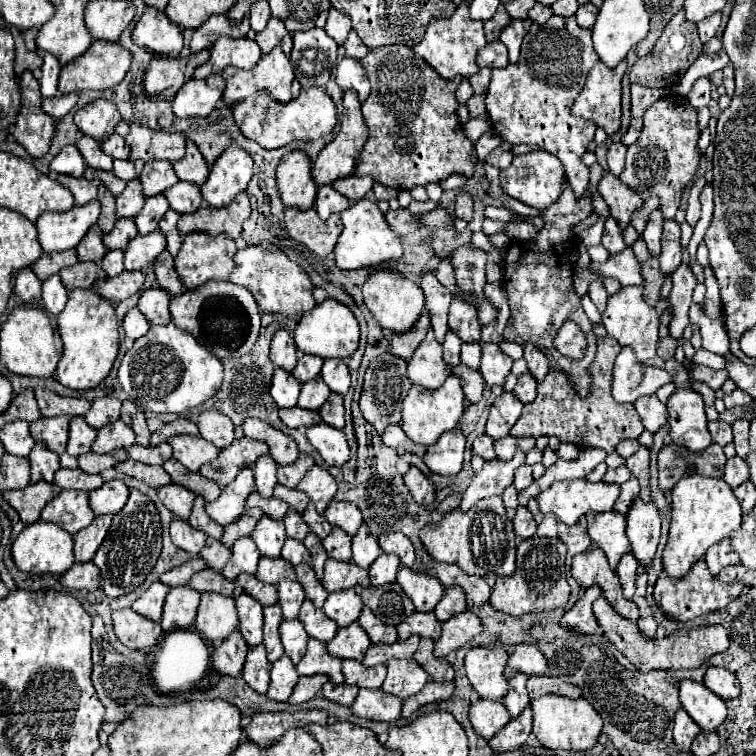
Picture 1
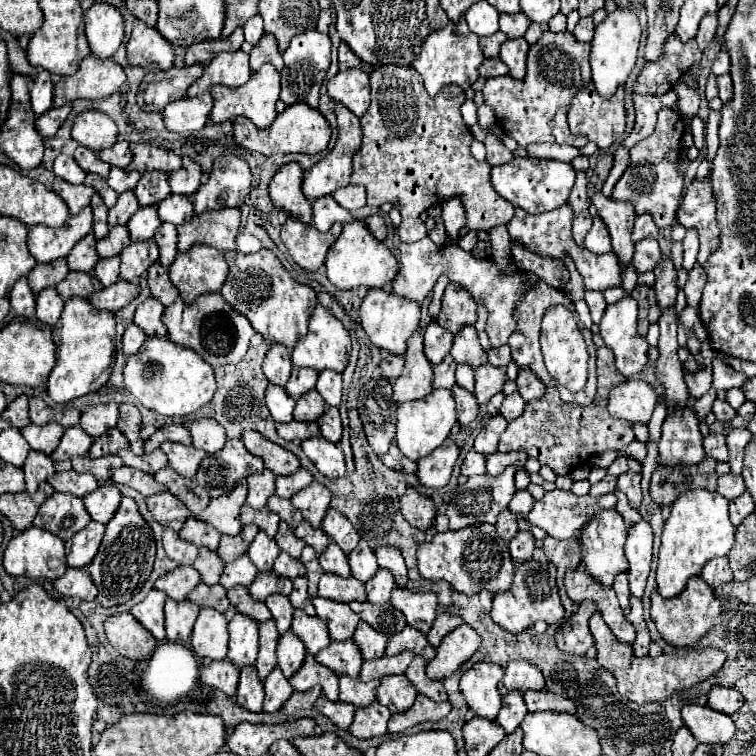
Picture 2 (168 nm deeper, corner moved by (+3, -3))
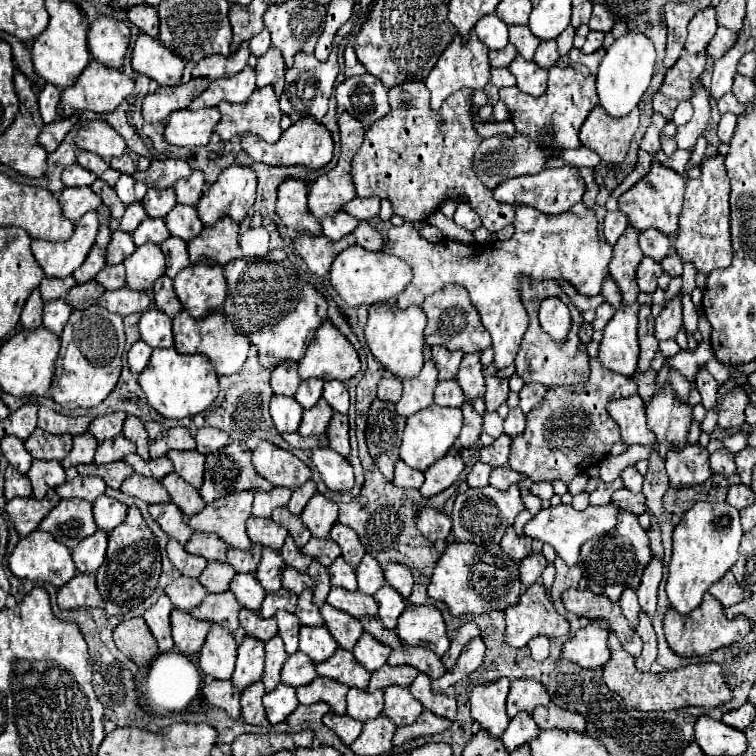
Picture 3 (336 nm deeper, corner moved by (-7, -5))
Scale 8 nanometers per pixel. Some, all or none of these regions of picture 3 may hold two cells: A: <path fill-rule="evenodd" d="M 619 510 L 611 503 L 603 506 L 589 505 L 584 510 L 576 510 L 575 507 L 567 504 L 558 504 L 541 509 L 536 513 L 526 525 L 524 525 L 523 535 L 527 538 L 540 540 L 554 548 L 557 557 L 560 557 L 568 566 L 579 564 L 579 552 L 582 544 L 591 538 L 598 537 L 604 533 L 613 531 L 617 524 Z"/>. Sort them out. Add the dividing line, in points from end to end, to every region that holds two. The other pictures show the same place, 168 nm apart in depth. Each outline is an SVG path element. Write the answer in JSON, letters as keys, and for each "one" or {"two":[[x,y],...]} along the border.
{"A":"one"}

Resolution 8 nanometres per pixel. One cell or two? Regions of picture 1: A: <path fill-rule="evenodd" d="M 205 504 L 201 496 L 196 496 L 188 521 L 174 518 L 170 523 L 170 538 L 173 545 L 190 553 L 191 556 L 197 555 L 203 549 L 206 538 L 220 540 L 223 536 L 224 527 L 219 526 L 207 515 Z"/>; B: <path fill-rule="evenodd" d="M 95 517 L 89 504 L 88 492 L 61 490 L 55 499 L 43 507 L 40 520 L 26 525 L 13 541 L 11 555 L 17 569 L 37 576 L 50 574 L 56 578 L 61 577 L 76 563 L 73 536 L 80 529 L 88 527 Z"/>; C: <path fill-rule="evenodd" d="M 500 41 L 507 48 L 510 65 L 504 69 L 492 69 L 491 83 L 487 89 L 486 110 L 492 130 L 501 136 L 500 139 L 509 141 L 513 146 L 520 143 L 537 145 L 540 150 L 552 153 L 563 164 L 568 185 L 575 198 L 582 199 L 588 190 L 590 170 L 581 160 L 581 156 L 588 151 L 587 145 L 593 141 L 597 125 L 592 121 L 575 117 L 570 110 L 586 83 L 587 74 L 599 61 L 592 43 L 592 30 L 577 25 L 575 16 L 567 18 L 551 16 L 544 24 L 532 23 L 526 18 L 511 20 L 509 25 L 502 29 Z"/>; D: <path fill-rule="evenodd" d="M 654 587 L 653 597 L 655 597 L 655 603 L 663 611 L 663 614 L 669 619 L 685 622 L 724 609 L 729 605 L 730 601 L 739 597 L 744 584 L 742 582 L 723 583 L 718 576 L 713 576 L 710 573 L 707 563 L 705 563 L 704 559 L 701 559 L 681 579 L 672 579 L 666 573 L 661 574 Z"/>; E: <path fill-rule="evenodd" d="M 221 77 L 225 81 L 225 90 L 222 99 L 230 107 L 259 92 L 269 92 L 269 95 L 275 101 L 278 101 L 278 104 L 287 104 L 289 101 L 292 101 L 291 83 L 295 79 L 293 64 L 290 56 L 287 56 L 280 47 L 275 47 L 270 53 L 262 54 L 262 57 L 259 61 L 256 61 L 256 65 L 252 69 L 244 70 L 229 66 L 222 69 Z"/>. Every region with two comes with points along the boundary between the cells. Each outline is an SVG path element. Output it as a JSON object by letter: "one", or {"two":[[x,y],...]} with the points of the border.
{"A":{"two":[[187,522],[200,530],[206,537]]},"B":{"two":[[40,520],[52,522],[64,528],[72,536]]},"C":{"two":[[532,23],[524,34],[519,58],[516,62],[510,64]]},"D":"one","E":"one"}

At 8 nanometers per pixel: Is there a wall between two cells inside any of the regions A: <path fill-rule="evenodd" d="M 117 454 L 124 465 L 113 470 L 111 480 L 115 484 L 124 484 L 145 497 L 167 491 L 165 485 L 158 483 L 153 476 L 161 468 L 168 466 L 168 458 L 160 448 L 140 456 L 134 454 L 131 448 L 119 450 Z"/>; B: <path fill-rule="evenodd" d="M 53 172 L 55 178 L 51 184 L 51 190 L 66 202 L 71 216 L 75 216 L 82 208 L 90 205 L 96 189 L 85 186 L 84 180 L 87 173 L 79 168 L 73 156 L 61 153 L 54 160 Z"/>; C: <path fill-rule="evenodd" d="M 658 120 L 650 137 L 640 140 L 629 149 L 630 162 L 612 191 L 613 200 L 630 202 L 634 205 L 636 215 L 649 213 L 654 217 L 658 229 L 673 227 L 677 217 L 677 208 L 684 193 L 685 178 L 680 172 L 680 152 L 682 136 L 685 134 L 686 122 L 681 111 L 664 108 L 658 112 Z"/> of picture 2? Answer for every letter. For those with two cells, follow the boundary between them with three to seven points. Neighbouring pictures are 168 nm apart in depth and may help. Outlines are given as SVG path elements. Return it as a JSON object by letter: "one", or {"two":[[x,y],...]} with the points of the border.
{"A":{"two":[[124,465],[139,469],[153,474]]},"B":{"two":[[55,177],[57,176],[70,183],[83,183]]},"C":"one"}

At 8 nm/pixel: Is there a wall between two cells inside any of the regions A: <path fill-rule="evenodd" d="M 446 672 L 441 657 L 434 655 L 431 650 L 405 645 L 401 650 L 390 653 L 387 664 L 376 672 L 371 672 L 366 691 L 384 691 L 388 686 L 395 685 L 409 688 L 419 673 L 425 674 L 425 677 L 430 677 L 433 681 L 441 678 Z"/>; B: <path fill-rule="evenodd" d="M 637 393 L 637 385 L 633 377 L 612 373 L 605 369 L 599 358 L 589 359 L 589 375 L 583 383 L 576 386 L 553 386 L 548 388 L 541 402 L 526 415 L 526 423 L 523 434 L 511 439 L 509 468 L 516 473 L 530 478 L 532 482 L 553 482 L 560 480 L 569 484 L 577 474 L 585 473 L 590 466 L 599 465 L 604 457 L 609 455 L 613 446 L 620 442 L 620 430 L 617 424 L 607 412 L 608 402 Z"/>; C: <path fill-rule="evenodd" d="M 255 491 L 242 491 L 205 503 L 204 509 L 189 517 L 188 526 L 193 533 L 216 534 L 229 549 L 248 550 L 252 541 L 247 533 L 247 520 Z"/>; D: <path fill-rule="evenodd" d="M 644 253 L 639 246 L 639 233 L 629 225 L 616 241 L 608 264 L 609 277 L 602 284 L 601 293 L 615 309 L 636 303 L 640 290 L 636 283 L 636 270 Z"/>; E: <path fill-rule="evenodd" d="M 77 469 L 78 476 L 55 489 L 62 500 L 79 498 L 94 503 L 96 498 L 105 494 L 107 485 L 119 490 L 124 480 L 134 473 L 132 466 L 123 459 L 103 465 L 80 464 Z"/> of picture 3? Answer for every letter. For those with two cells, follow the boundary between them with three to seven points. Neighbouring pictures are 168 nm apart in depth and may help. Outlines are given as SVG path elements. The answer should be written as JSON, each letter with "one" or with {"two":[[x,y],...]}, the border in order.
{"A":{"two":[[387,663],[390,665],[410,665],[419,672]]},"B":"one","C":"one","D":{"two":[[610,275],[620,293],[620,303],[622,305]]},"E":{"two":[[79,475],[96,476],[107,484]]}}

